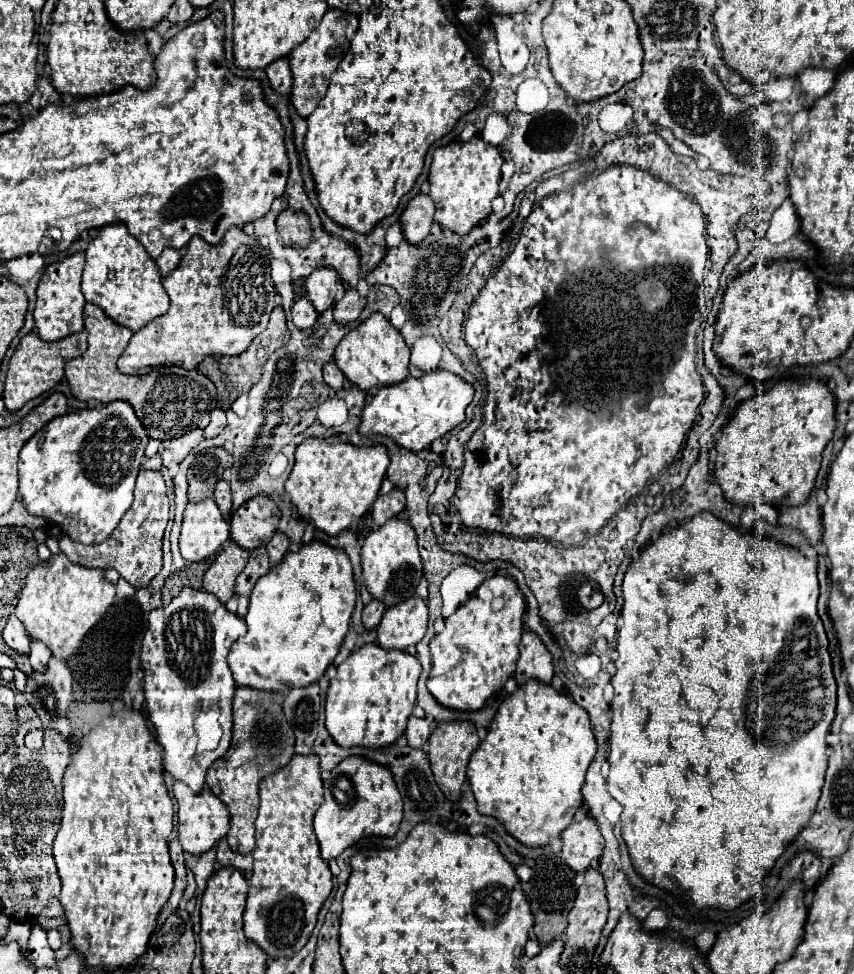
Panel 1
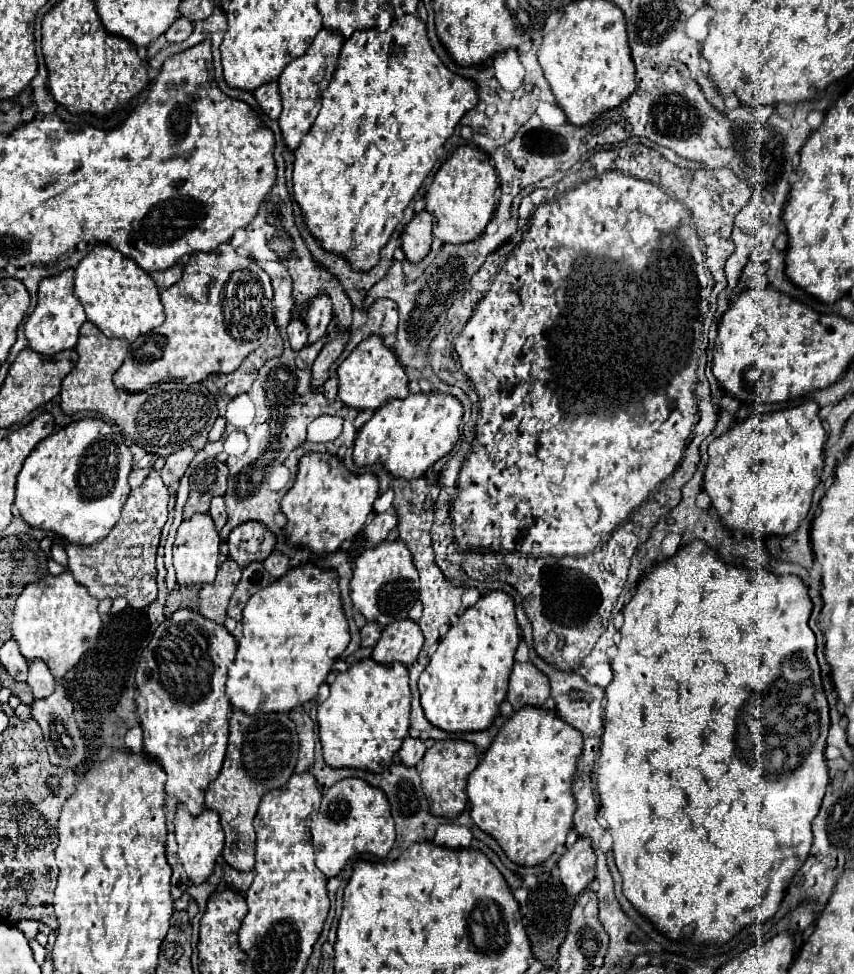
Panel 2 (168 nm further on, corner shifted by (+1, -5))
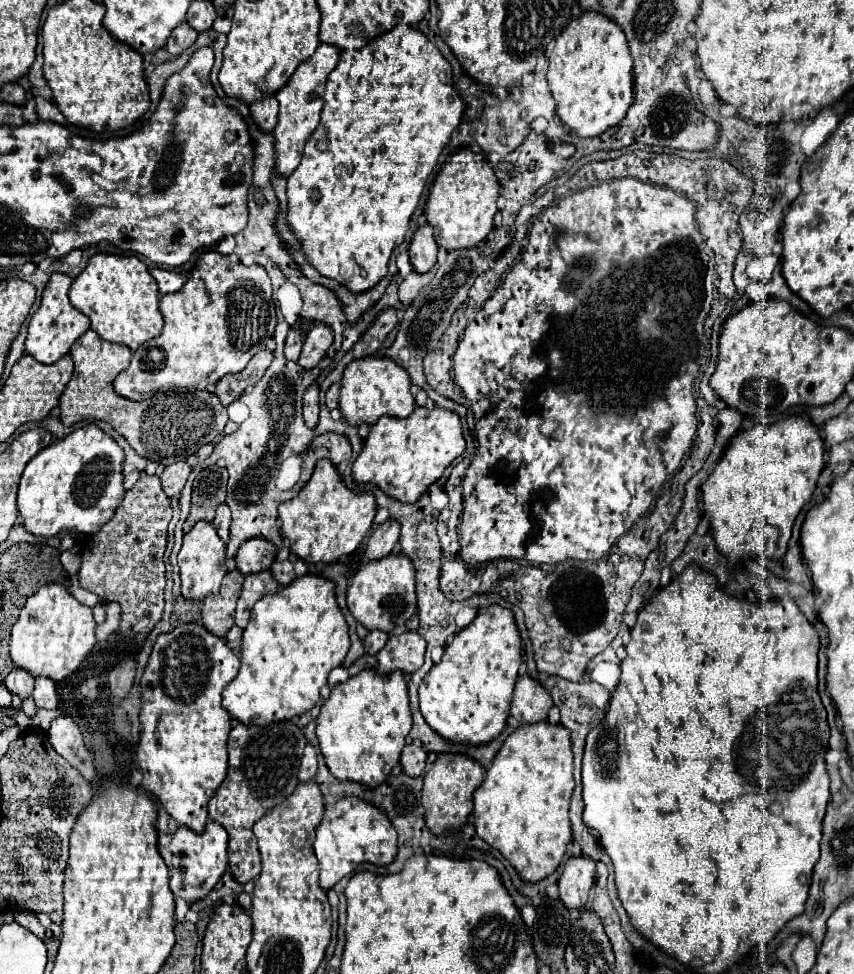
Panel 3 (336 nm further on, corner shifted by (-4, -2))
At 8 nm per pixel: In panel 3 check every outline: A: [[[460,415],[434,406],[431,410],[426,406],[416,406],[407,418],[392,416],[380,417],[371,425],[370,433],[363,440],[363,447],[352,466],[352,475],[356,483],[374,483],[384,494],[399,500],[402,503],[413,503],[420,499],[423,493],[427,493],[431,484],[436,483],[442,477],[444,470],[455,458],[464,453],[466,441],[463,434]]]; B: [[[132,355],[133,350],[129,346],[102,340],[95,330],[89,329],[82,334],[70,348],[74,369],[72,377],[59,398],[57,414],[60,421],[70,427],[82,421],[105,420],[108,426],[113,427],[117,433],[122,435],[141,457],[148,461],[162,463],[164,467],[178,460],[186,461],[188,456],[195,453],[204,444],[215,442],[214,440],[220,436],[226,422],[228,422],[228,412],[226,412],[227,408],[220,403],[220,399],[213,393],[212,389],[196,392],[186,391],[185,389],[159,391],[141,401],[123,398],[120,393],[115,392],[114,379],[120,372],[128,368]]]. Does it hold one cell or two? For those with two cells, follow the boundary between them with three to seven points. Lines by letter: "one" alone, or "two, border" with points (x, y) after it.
A: one
B: one

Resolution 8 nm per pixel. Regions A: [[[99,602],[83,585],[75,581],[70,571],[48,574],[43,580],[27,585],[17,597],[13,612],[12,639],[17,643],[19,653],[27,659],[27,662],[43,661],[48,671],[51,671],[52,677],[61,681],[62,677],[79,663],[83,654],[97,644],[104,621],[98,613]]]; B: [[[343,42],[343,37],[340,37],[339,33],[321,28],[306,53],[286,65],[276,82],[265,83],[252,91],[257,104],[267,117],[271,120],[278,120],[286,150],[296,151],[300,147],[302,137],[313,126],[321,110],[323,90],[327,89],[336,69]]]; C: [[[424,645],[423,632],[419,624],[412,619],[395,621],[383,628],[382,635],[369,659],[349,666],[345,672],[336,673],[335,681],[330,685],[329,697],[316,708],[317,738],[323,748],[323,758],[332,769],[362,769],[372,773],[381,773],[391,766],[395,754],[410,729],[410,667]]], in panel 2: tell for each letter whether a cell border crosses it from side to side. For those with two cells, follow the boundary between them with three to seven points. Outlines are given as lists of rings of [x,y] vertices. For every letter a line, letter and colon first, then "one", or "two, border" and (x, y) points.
A: one
B: two, border (276, 81), (281, 102), (278, 119)
C: two, border (370, 658), (383, 664), (398, 661), (407, 667)

